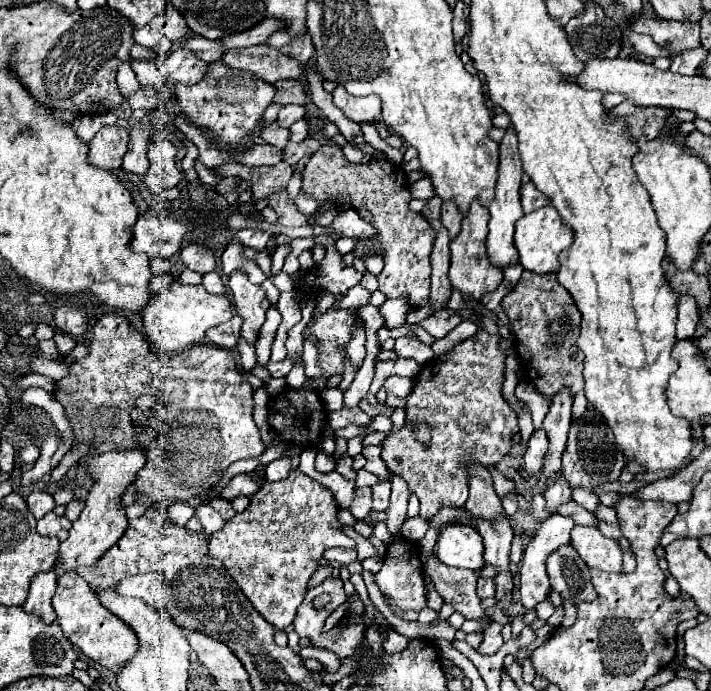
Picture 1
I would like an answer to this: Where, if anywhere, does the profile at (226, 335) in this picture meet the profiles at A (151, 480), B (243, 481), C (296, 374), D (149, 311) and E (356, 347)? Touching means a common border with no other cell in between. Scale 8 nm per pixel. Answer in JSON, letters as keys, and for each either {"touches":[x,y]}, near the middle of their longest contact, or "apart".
{"A":{"touches":[219,346]},"B":"apart","C":"apart","D":{"touches":[215,325]},"E":"apart"}

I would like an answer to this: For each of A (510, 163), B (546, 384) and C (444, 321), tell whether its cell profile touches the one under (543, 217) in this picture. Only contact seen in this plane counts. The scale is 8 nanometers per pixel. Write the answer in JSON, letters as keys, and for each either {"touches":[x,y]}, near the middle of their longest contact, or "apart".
{"A":{"touches":[513,238]},"B":{"touches":[539,273]},"C":"apart"}

